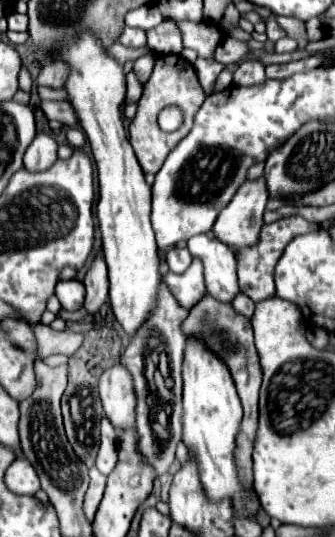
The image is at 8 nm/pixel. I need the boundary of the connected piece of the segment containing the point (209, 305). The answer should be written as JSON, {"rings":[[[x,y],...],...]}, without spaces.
{"rings":[[[204,295],[184,319],[182,333],[190,339],[202,341],[206,349],[218,355],[218,359],[232,373],[232,379],[236,383],[236,389],[244,407],[244,419],[240,427],[240,449],[236,449],[236,461],[240,461],[240,469],[244,469],[244,481],[248,481],[248,487],[252,487],[252,457],[250,455],[252,455],[252,441],[258,429],[258,389],[262,383],[262,369],[260,369],[258,353],[254,347],[252,323],[244,315],[236,313],[232,303],[222,303],[214,299],[212,295]]]}

